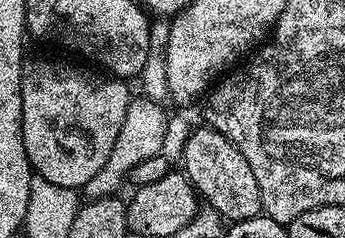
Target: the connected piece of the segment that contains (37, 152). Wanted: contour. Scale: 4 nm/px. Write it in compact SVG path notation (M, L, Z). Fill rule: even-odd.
M43 59L26 68L21 85L23 102L23 140L25 153L29 157L34 174L53 185L83 189L91 179L109 161L113 145L117 145L117 133L125 125L125 113L129 109L133 92L124 80L108 77L103 73L90 75L87 71L78 71L75 67L66 67L63 63L50 63Z

